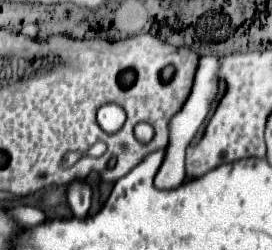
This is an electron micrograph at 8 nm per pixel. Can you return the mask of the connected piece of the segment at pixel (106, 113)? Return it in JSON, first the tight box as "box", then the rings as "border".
{"box":[98,103,126,134],"border":[[[108,103],[98,110],[98,125],[109,134],[116,133],[126,121],[126,113],[120,105]]]}

